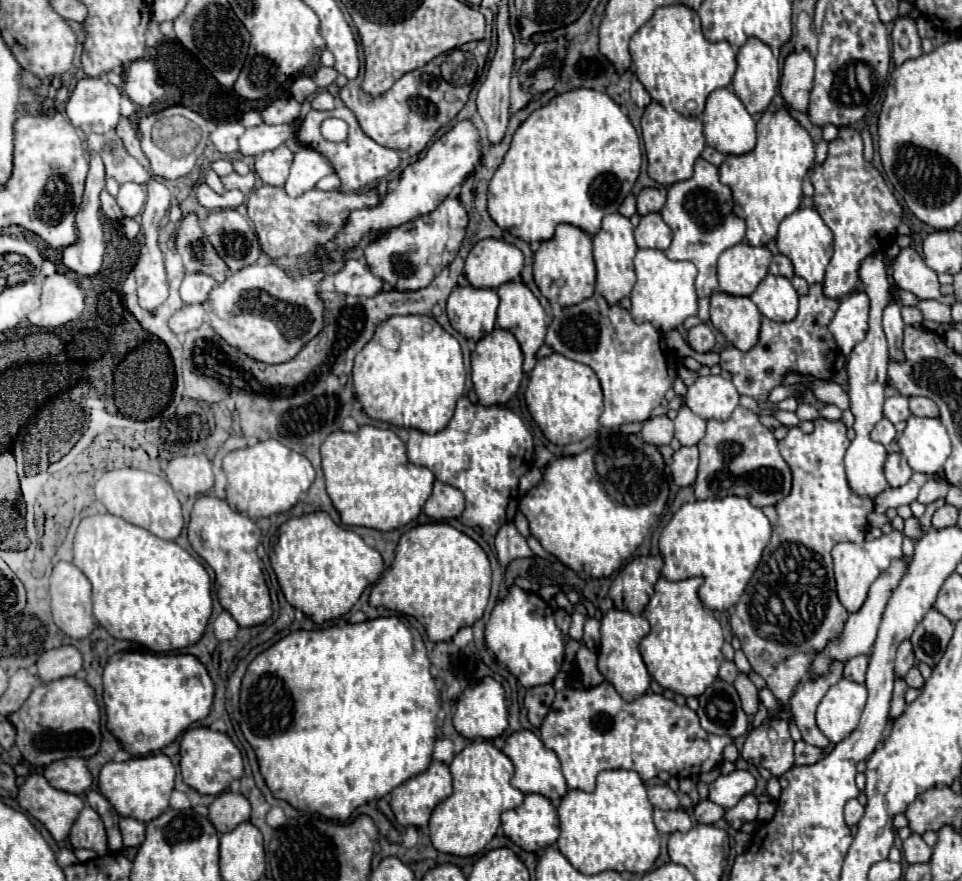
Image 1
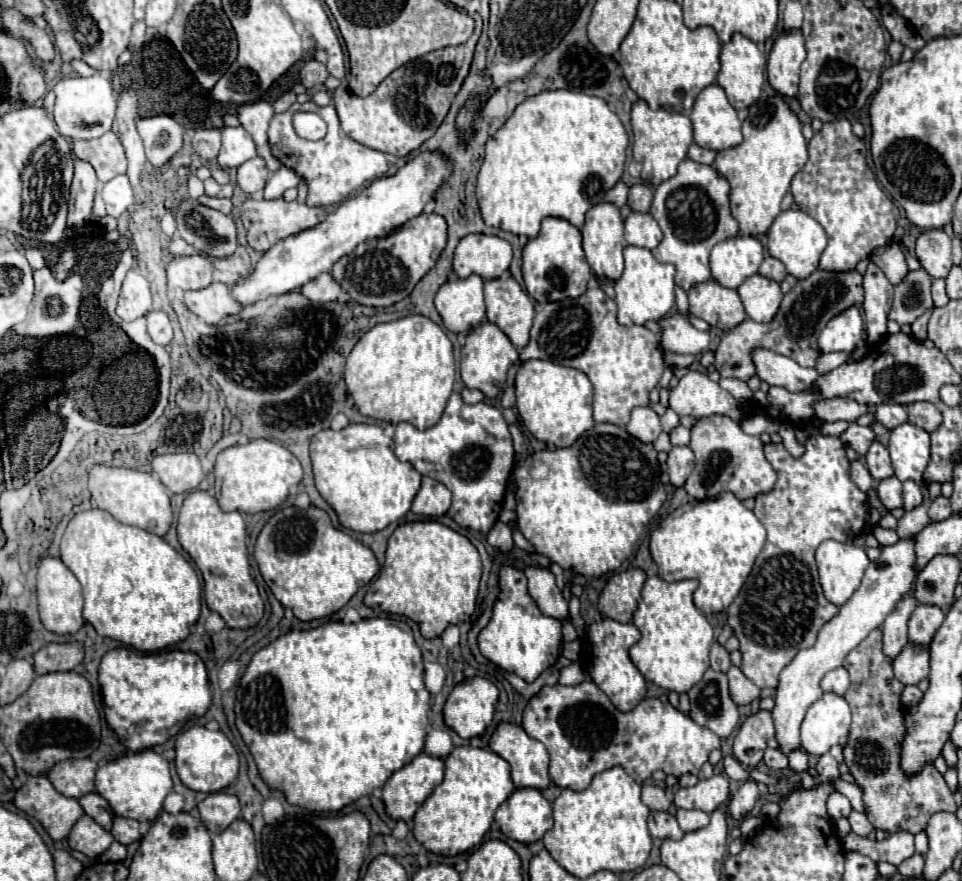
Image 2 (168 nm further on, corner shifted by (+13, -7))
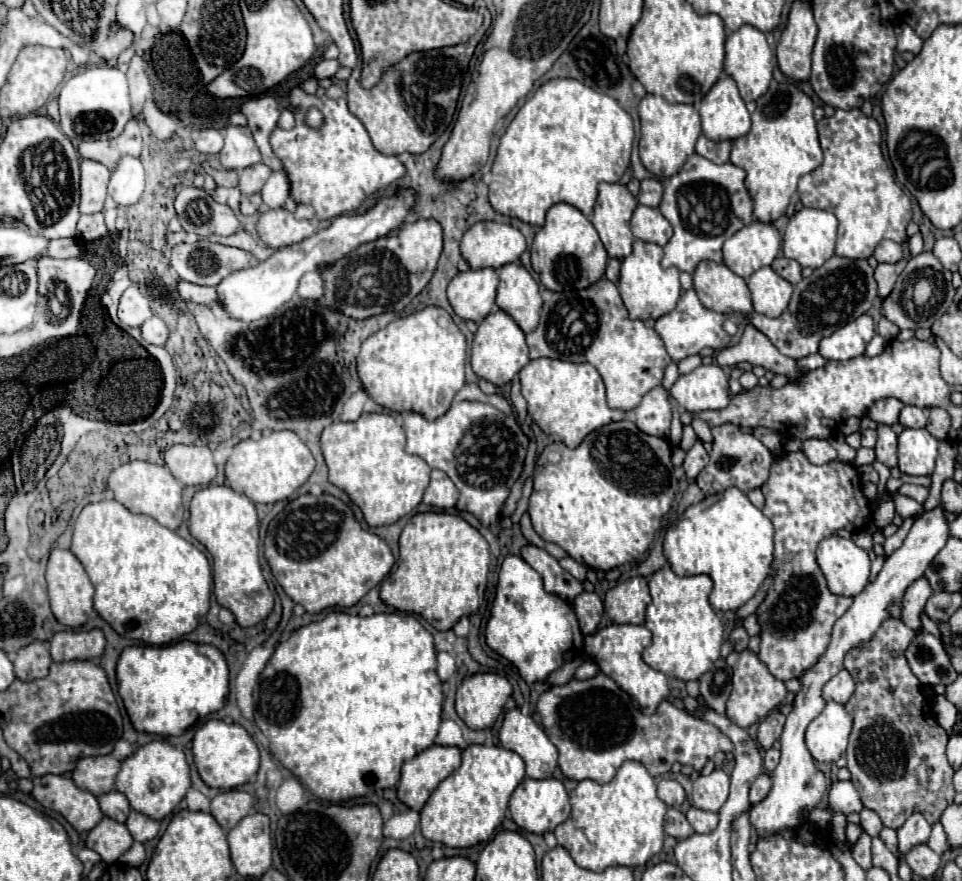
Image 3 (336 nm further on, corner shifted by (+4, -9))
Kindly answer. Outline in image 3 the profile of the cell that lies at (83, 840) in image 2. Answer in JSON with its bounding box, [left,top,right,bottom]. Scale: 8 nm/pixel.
[85,818,133,864]

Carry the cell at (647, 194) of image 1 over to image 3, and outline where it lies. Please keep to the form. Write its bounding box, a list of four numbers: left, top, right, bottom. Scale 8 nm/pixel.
[637,178,663,208]

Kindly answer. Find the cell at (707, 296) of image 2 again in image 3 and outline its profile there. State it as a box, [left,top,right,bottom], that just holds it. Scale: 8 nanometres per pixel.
[693,262,753,318]

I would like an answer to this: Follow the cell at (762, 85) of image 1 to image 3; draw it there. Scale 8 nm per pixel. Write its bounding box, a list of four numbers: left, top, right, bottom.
[725,26,777,102]

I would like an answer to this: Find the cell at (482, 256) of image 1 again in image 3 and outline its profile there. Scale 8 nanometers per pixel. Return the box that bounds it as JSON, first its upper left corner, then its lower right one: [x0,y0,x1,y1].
[461,222,525,270]

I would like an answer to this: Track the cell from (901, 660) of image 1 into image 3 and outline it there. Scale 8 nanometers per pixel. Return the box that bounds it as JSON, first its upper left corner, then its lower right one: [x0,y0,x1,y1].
[901,578,933,632]

